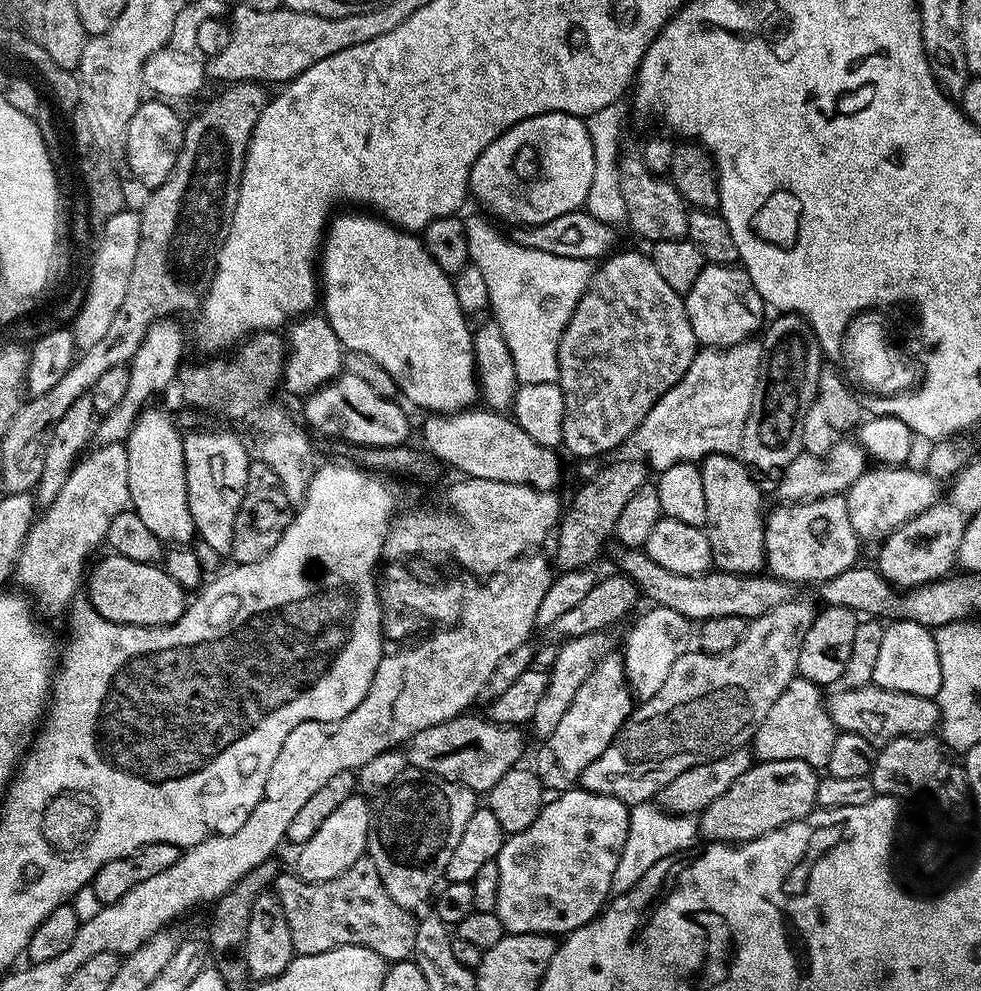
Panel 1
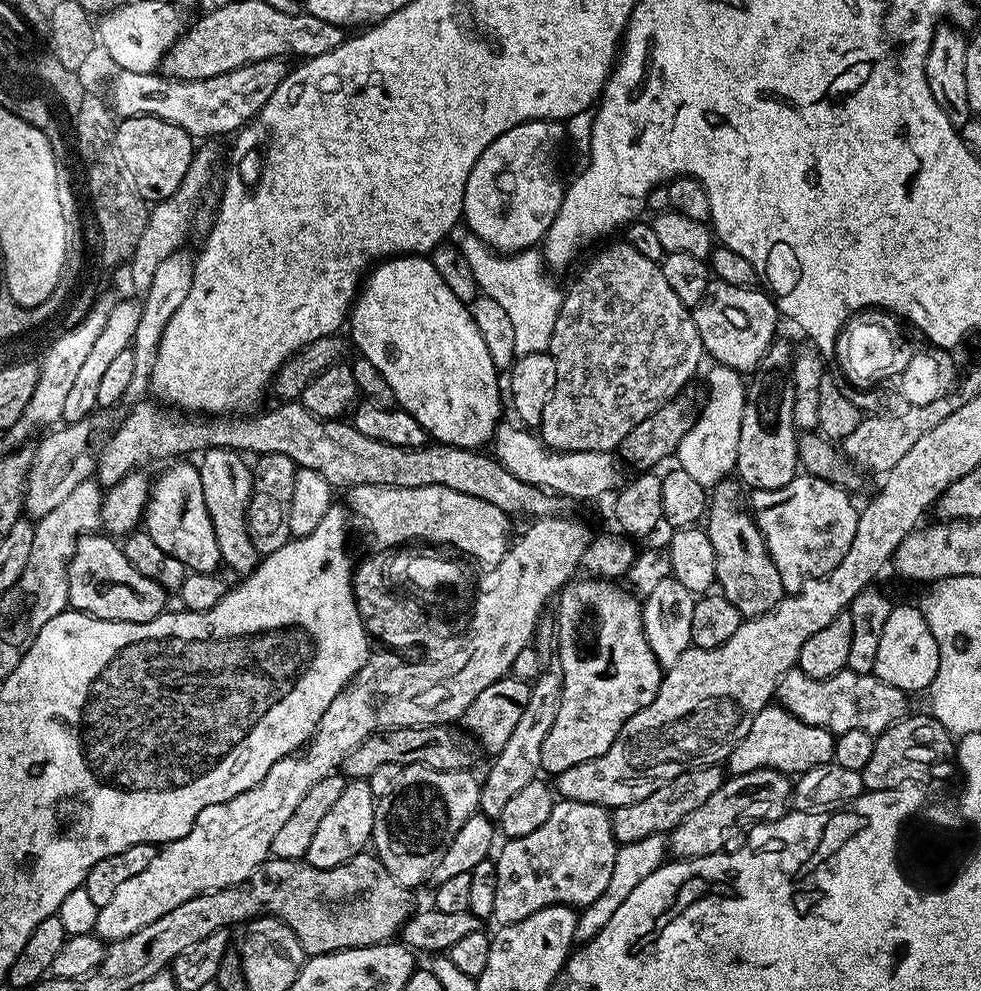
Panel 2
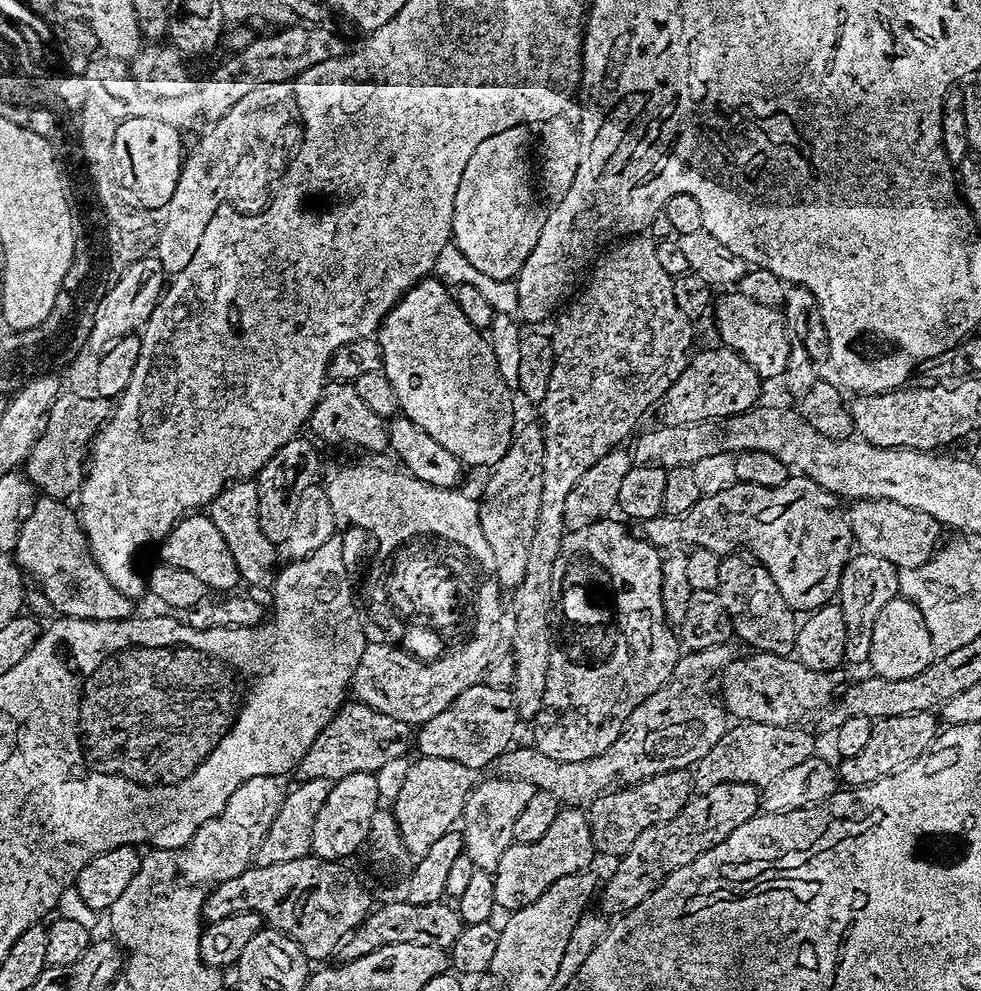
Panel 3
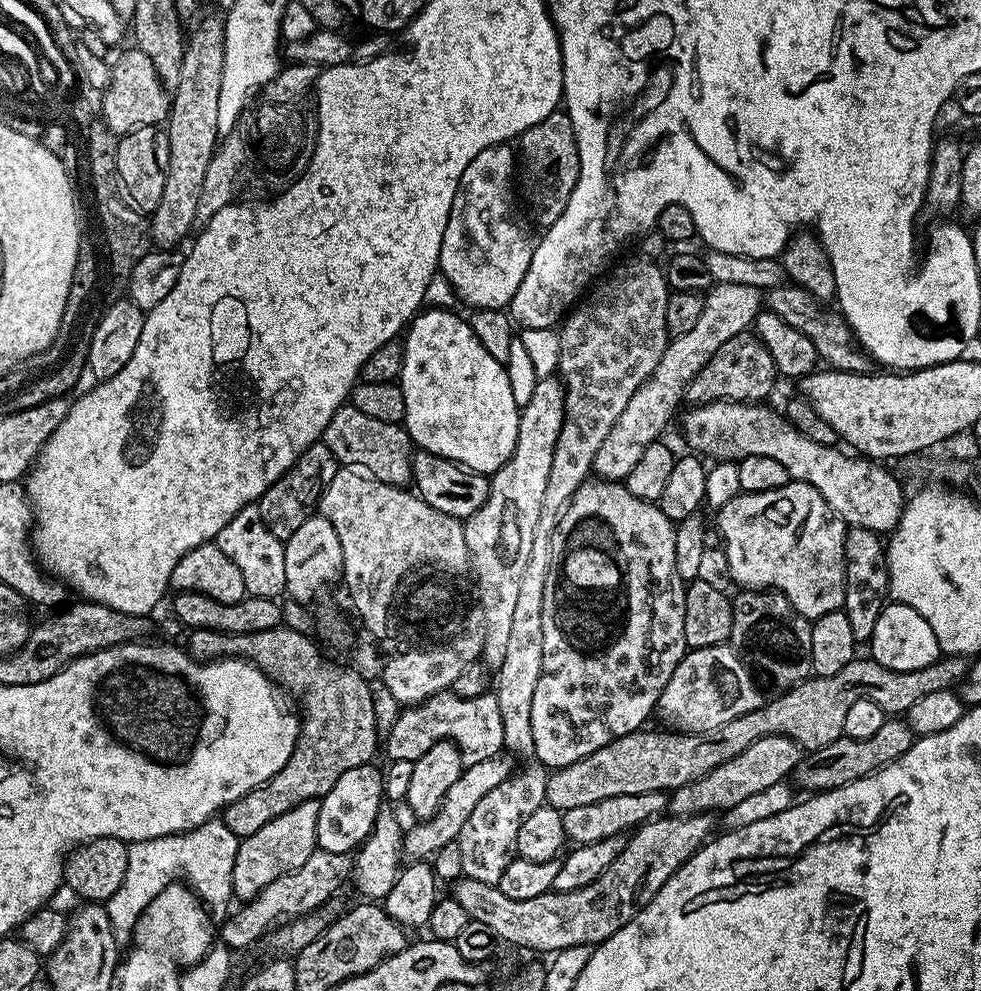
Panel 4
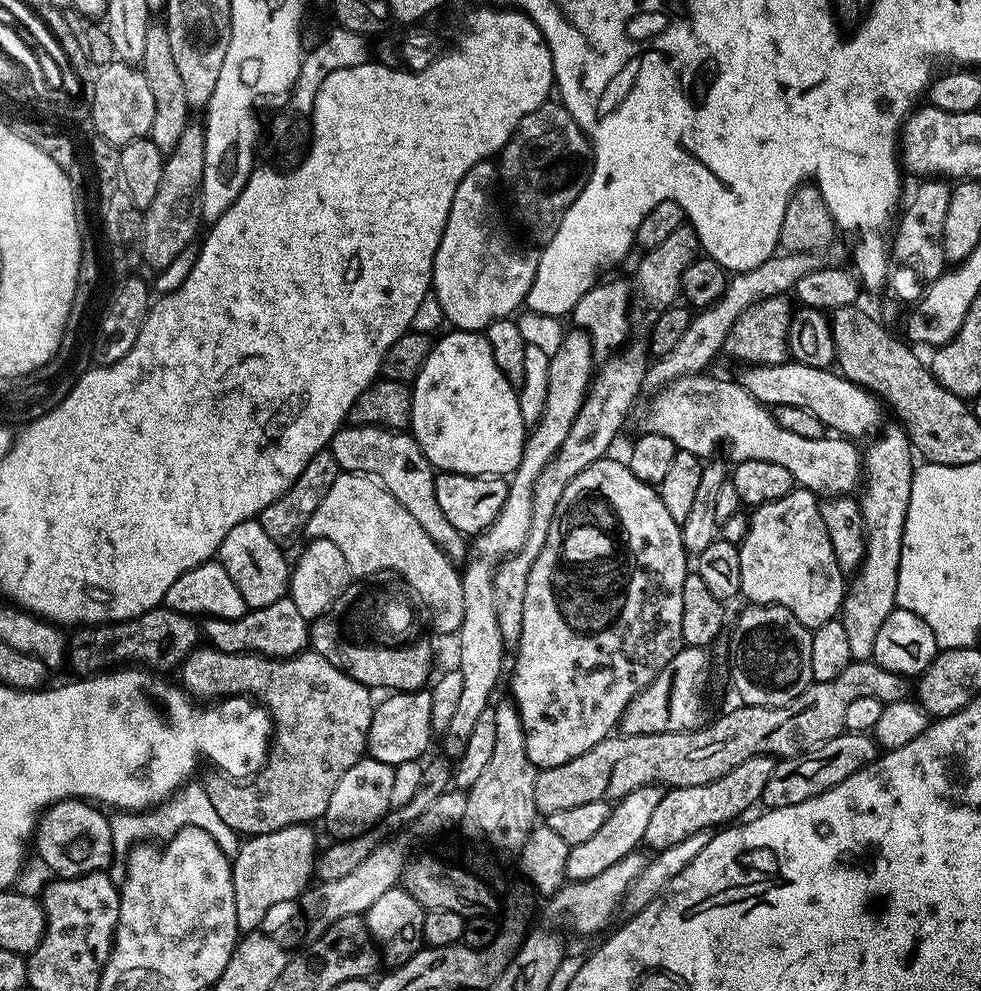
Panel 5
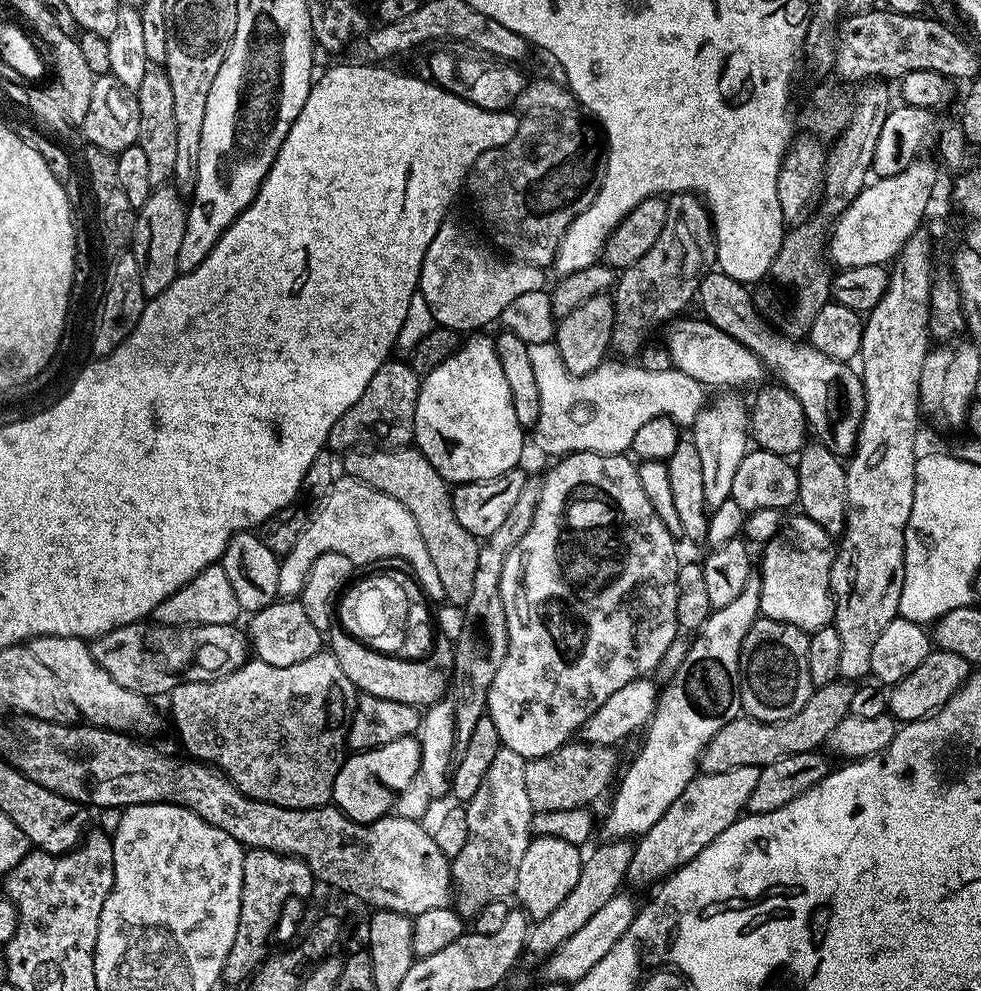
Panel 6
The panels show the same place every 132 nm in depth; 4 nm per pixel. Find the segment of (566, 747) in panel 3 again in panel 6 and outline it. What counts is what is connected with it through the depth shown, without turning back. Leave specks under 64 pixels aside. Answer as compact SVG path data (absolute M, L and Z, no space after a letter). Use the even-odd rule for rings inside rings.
M571 452L568 456L559 457L553 464L556 465L554 465L545 476L542 476L540 497L538 498L538 506L534 510L534 518L532 519L530 530L526 530L526 534L522 534L522 538L518 538L518 542L506 554L506 562L502 566L500 593L502 594L502 606L506 610L508 649L506 650L506 658L502 658L502 666L498 666L498 674L494 674L494 682L490 682L488 711L486 713L486 715L494 722L494 730L498 730L498 738L500 739L501 745L510 750L514 750L514 754L518 754L526 762L533 760L534 758L542 758L546 754L558 750L563 744L569 743L569 741L579 733L580 728L588 721L590 714L594 714L594 710L598 710L598 706L602 706L602 702L606 702L606 698L610 698L610 694L622 690L622 686L626 686L626 682L634 682L635 680L639 680L652 674L648 672L655 673L657 669L659 669L662 658L666 654L666 650L670 650L670 646L678 638L678 625L676 622L678 586L676 583L678 582L678 570L682 563L682 557L676 553L676 544L678 544L678 540L677 537L670 534L670 530L666 530L666 526L662 522L662 518L658 518L654 506L650 506L650 498L646 498L646 490L642 490L642 482L636 473L637 465L624 454L611 456L610 454L598 454L597 452Z

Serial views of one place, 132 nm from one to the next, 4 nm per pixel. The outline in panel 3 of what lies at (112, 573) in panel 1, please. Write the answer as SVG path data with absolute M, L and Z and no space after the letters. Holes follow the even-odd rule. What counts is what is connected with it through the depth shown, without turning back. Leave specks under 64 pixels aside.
M41 495L33 501L28 516L19 530L14 549L16 563L31 579L37 580L47 602L65 619L114 622L131 620L133 597L122 594L102 574L88 544L88 536L75 509L65 501Z

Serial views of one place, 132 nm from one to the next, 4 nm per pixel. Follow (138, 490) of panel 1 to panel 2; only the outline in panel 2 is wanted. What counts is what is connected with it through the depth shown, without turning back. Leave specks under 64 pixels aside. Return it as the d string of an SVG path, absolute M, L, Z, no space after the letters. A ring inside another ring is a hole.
M172 462L160 476L160 481L153 483L148 497L148 507L144 510L143 527L154 538L155 544L166 554L178 558L182 566L186 566L189 572L211 572L217 571L221 567L222 561L218 550L218 538L214 538L214 522L210 522L210 510L206 510L206 498L202 495L202 478L199 467L195 463Z

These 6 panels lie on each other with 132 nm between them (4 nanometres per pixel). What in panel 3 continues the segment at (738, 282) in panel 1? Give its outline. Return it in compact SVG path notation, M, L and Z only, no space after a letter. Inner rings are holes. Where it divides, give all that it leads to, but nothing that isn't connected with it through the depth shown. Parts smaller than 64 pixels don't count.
M739 290L725 291L724 297L714 304L716 312L716 332L720 335L719 343L725 348L734 350L760 376L761 381L768 382L783 377L786 366L790 362L790 342L787 340L786 322L780 308L762 306L746 298Z

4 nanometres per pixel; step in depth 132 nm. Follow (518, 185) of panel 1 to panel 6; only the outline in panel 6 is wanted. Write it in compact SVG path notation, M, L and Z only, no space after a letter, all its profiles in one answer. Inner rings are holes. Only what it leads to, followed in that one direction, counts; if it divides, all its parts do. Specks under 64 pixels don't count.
M445 222L438 234L434 234L434 242L430 242L422 262L418 292L426 298L433 321L439 327L451 328L460 334L487 329L484 327L491 320L499 321L503 317L506 306L510 306L518 294L538 292L545 287L543 267L513 258L503 260L504 256L496 252L480 248L479 238L460 224Z

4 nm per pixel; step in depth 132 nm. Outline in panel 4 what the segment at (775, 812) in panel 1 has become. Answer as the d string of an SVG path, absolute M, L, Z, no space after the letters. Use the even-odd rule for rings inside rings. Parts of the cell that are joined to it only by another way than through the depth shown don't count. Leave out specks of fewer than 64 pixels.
M664 814L648 821L647 824L640 825L628 836L628 844L622 850L622 854L618 854L618 858L614 858L614 862L610 862L610 866L606 866L606 870L602 870L602 874L598 874L598 878L594 878L594 882L590 882L590 886L582 886L578 890L543 892L538 894L538 898L519 900L502 894L502 890L497 885L461 878L451 885L451 895L466 910L469 920L486 922L486 926L491 926L494 934L499 936L505 945L517 944L520 948L533 948L536 952L548 952L547 954L561 952L570 946L582 946L583 944L595 946L606 938L618 934L618 930L622 930L622 926L626 926L626 922L630 922L636 917L641 905L651 900L654 894L658 894L658 890L662 890L664 883L696 851L704 847L706 841L713 835L712 819L713 817L708 814L702 816Z

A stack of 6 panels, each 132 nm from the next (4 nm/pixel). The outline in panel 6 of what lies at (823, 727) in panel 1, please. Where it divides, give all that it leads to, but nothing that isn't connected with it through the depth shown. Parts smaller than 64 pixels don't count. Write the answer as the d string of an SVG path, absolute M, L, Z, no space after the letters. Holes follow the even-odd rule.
M738 766L738 770L726 770L726 774L710 774L709 772L697 775L678 794L678 799L670 805L670 810L650 826L644 835L635 841L630 866L628 867L627 883L637 884L644 888L647 884L657 885L660 881L672 875L677 868L690 862L722 830L729 828L748 807L748 799L755 783L758 782L759 768L754 766Z

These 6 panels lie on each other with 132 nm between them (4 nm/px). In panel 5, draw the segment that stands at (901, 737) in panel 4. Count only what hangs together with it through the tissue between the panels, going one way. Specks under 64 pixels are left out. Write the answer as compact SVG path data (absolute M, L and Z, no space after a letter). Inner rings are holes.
M843 731L839 736L830 738L830 742L822 742L814 750L803 756L786 756L776 760L774 774L766 782L766 790L762 797L765 809L782 806L798 806L798 802L806 802L806 798L814 798L834 786L838 782L846 782L850 774L860 771L872 763L878 755L878 745L869 733Z

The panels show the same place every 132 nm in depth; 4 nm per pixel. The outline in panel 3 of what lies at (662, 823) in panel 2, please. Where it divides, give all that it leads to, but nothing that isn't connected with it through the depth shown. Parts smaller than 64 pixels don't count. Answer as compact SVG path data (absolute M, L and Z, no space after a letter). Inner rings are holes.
M679 768L678 770L666 770L666 774L654 774L646 778L641 784L629 784L621 786L613 791L604 792L596 796L587 805L586 811L590 822L590 838L594 842L597 853L602 857L612 856L619 858L630 850L630 846L638 839L645 830L650 830L650 826L658 826L658 822L670 822L670 818L678 818L678 810L686 806L694 795L694 776L689 769Z

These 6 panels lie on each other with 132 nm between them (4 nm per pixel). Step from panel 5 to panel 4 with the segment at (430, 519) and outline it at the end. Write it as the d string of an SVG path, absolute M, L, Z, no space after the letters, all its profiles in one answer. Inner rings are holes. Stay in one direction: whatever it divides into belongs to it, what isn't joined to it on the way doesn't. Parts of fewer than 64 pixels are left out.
M350 402L340 407L330 418L326 426L322 443L331 450L337 462L363 470L367 475L387 484L408 486L412 481L412 458L414 445L408 436L408 429L390 422L378 422L378 418L370 418L362 414Z

